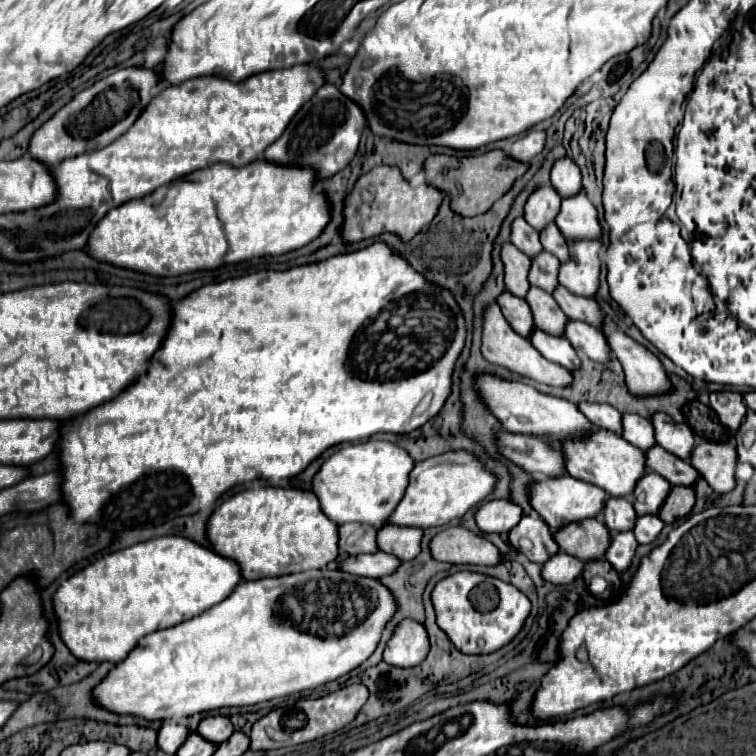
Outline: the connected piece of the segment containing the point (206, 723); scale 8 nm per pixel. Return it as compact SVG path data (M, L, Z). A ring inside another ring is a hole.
M215 715L215 717L205 717L201 723L199 723L199 729L197 733L209 741L209 743L223 743L227 741L231 735L233 735L233 725L231 725L231 719L229 717L223 717L223 715Z

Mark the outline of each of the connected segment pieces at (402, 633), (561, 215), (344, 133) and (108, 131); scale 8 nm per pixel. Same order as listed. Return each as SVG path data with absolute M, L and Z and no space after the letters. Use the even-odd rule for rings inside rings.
M403 619L387 641L383 659L397 667L415 667L415 663L427 657L427 651L429 639L425 627L413 619Z
M577 193L561 201L561 209L555 217L555 225L567 239L599 239L601 225L597 209L591 205L585 193Z
M323 85L297 111L283 135L275 143L271 143L271 147L267 147L263 159L285 167L309 167L315 171L315 181L319 183L349 165L349 161L357 153L361 127L365 127L363 111L359 111L359 107L351 103L351 99L343 97L343 93L335 85Z
M119 69L113 75L97 81L93 87L77 93L73 101L61 107L49 121L45 121L29 139L27 153L31 159L39 159L45 165L61 163L63 159L103 149L113 143L135 119L141 115L143 107L151 101L151 89L159 83L159 73L151 69Z

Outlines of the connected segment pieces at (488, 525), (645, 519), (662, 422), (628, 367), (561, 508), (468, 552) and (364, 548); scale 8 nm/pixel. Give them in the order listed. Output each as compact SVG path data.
M507 499L483 503L475 513L475 523L481 533L509 533L521 519L521 509Z
M641 515L635 519L635 539L645 545L645 543L653 543L659 535L659 531L663 529L663 521L657 515Z
M655 413L651 417L653 429L655 429L655 441L665 451L677 455L679 459L689 459L691 449L695 445L693 431L687 423L675 423L667 413Z
M605 317L601 325L611 353L623 365L629 391L635 391L635 395L661 395L671 389L667 373L653 353L627 337L609 317Z
M567 473L561 475L561 477L545 479L545 481L531 481L527 485L527 495L529 495L531 507L543 517L543 521L549 525L549 529L553 533L567 523L581 521L581 519L587 519L587 517L597 517L603 509L605 497L607 497L601 491L601 487L595 487L591 483L583 483L581 479L575 479Z
M457 525L439 531L431 543L431 557L453 565L497 565L501 563L499 549L483 535Z
M345 523L339 527L339 549L347 555L361 555L361 553L375 553L377 529L363 523Z

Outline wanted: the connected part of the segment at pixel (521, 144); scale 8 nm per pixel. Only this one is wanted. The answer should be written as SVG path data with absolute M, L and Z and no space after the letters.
M529 131L525 137L517 139L511 149L507 151L507 155L515 161L527 163L531 157L535 157L537 153L541 153L545 147L545 133L543 131Z

